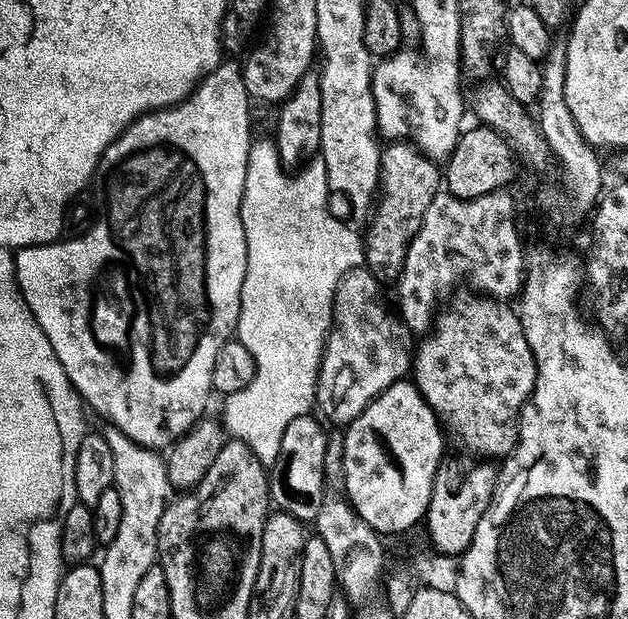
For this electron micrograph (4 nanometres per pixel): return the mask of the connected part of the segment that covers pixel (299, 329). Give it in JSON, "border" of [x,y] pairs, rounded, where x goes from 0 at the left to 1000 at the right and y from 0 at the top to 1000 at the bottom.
{"border":[[[406,223],[398,233],[395,247],[395,273],[389,279],[389,312],[385,313],[385,362],[389,363],[389,383],[392,384],[392,439],[389,441],[389,460],[385,462],[385,485],[382,486],[382,512],[376,530],[377,553],[395,564],[404,578],[404,612],[389,628],[376,635],[358,640],[350,669],[350,682],[360,691],[360,701],[368,711],[395,719],[401,732],[408,732],[411,743],[428,758],[436,753],[439,738],[446,732],[446,712],[452,706],[452,693],[471,674],[495,669],[502,656],[502,638],[505,635],[505,606],[511,593],[513,570],[518,564],[519,546],[527,532],[527,522],[532,520],[532,475],[535,473],[537,457],[543,444],[553,441],[562,431],[575,431],[580,425],[580,386],[575,378],[570,380],[545,354],[537,354],[525,342],[525,320],[529,310],[522,292],[519,291],[519,268],[510,254],[500,254],[492,258],[479,273],[459,279],[457,271],[449,268],[447,254],[443,250],[441,234],[435,223],[411,225]]]}

